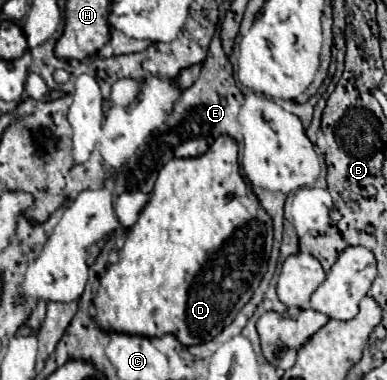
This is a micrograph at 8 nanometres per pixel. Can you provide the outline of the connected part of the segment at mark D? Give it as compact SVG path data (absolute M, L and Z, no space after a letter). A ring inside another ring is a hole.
M218 136L206 154L196 156L196 158L172 158L160 170L158 180L156 180L156 186L154 186L154 190L150 194L148 204L144 206L138 222L126 234L124 246L118 252L118 256L120 256L118 264L108 266L106 272L104 272L104 276L100 278L100 286L98 286L96 300L94 300L96 322L104 330L126 332L126 334L142 334L142 336L148 336L148 338L164 336L164 334L174 334L184 346L208 342L214 336L218 336L236 318L236 314L242 310L242 306L252 298L254 290L258 288L258 284L260 284L260 280L262 280L262 276L266 272L266 262L268 262L270 250L272 250L272 218L262 208L260 200L256 198L256 194L252 192L252 188L244 182L244 178L240 174L240 166L238 166L238 144L236 144L236 140L230 138L230 136Z

